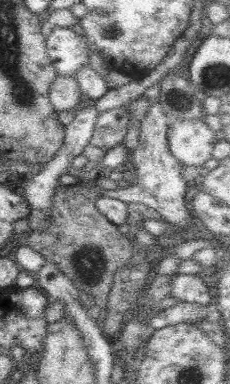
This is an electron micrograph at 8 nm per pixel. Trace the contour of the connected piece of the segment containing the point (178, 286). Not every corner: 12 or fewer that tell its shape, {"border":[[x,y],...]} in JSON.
{"border":[[196,273],[171,275],[172,297],[211,307],[213,291]]}

